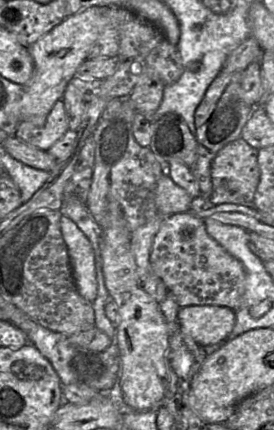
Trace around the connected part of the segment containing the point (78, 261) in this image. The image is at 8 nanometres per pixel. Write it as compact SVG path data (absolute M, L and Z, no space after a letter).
M62 216L61 232L66 243L73 277L79 294L93 302L98 292L95 254L91 243L77 225Z

